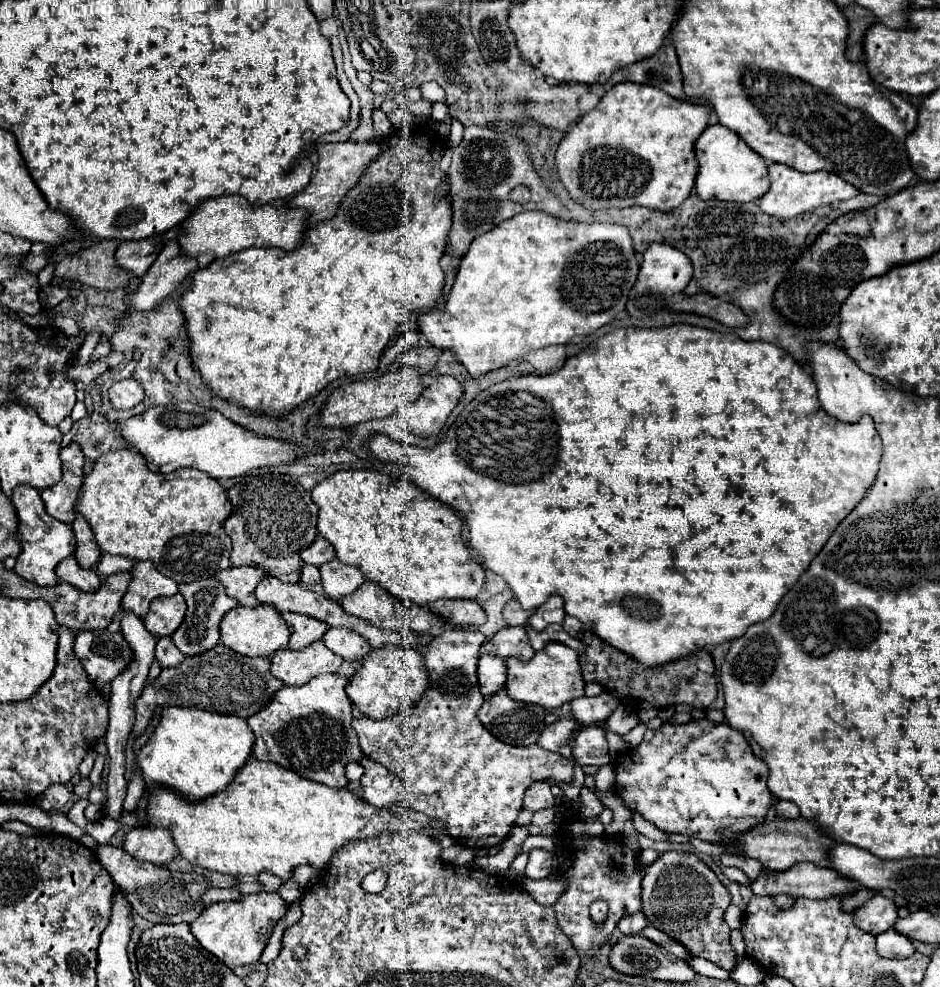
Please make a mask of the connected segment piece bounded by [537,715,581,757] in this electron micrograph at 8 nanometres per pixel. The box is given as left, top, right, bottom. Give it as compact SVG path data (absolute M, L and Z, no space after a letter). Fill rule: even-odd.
M573 715L559 717L555 723L545 727L545 731L541 733L537 743L541 747L545 747L547 751L557 751L557 753L569 757L569 751L571 751L569 739L577 729L581 729L581 725L577 723L577 719L573 719Z

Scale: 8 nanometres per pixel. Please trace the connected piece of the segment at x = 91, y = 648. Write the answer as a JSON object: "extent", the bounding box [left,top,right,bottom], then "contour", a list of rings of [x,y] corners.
{"extent":[75,631,133,685],"contour":[[[81,631],[75,635],[75,655],[81,659],[89,681],[95,685],[111,683],[133,663],[133,651],[123,633]]]}

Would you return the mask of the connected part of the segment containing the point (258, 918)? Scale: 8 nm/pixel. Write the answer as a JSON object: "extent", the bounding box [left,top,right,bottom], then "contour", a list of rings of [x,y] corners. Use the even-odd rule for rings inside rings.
{"extent":[191,893,289,969],"contour":[[[249,893],[241,895],[241,899],[231,903],[215,903],[203,909],[203,913],[191,923],[191,933],[195,939],[209,949],[215,957],[219,957],[227,967],[235,969],[239,965],[257,963],[271,933],[279,919],[289,911],[289,903],[281,899],[279,893]]]}

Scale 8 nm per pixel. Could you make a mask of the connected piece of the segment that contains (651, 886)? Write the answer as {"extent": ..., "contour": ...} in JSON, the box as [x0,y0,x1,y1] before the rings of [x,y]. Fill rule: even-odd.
{"extent":[641,851,735,971],"contour":[[[683,851],[661,855],[651,867],[645,869],[641,889],[643,913],[655,929],[677,939],[693,957],[709,959],[727,971],[735,967],[735,951],[729,943],[731,929],[723,919],[723,913],[731,903],[731,895],[697,855]]]}

